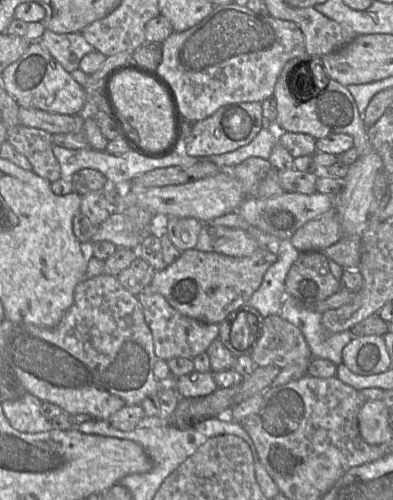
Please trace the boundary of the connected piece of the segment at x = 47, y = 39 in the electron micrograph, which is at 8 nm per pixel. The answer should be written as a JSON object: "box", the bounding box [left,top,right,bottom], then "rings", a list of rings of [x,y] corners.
{"box":[39,29,96,73],"rings":[[[46,29],[39,41],[69,73],[79,68],[84,55],[96,50],[81,32],[58,34]]]}

